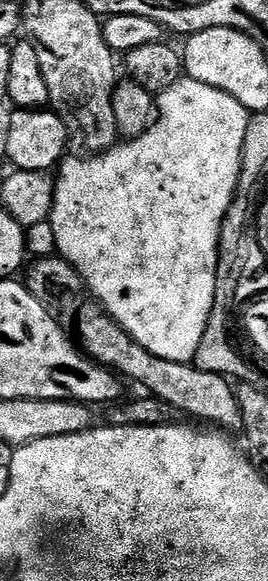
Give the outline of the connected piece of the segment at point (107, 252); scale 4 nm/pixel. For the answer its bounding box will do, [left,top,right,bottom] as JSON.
[47,78,251,364]

